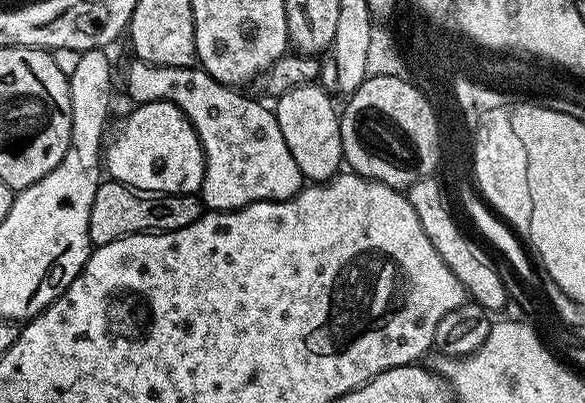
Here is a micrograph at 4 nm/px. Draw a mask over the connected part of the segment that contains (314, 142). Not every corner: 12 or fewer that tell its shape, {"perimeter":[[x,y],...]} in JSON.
{"perimeter":[[317,82],[276,97],[279,130],[309,182],[343,168],[341,117]]}

